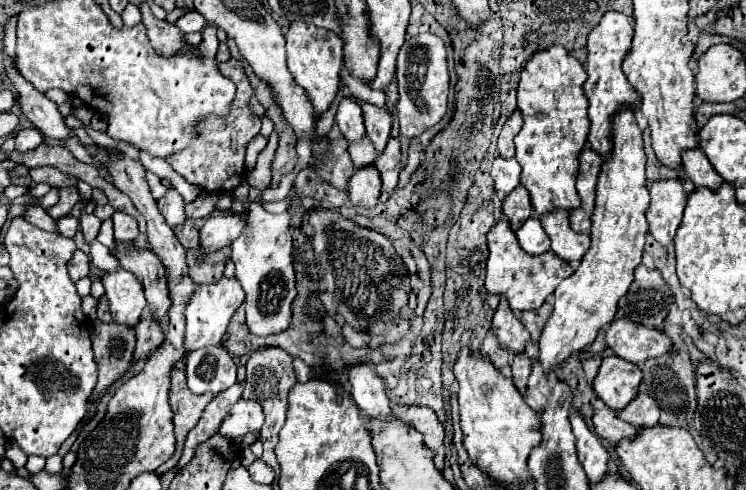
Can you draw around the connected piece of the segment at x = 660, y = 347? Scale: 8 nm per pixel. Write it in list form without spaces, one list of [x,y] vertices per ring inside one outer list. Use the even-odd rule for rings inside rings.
[[[614,318],[606,328],[606,346],[628,362],[644,362],[672,350],[672,342],[656,328],[646,328],[630,318]]]

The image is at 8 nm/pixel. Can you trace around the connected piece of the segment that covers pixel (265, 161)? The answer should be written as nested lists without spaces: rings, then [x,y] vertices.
[[[274,132],[268,140],[268,146],[258,154],[258,162],[254,170],[248,174],[247,182],[252,187],[264,190],[270,186],[270,162],[274,158],[274,150],[278,146],[278,134]]]

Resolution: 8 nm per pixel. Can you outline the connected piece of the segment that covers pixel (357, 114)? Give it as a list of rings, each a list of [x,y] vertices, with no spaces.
[[[346,96],[338,104],[336,112],[336,124],[340,126],[340,132],[348,140],[358,140],[364,136],[364,122],[362,122],[362,110],[356,98]]]

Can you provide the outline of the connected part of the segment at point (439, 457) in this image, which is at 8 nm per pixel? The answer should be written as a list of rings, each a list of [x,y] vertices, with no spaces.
[[[392,406],[392,416],[402,422],[412,424],[422,436],[424,446],[434,452],[434,464],[438,470],[444,470],[444,426],[430,408],[422,406]]]

